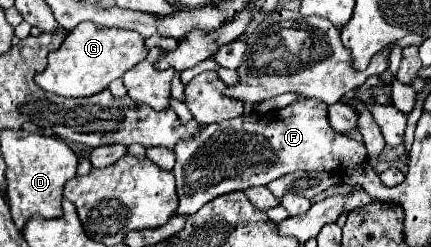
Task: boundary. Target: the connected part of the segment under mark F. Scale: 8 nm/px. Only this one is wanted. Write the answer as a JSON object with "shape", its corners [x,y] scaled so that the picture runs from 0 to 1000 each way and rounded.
{"shape":[[[689,397],[666,437],[619,453],[619,462],[578,462],[541,486],[522,486],[508,502],[471,510],[466,543],[439,567],[425,567],[406,591],[406,680],[401,704],[411,721],[411,785],[415,785],[415,842],[411,866],[448,866],[494,802],[513,785],[531,785],[545,769],[568,769],[578,753],[619,753],[629,729],[652,721],[684,688],[754,688],[768,704],[800,704],[810,672],[833,672],[852,648],[852,607],[842,575],[819,575],[800,543],[777,534],[763,510],[759,478],[763,421],[735,413],[722,397]]]}

